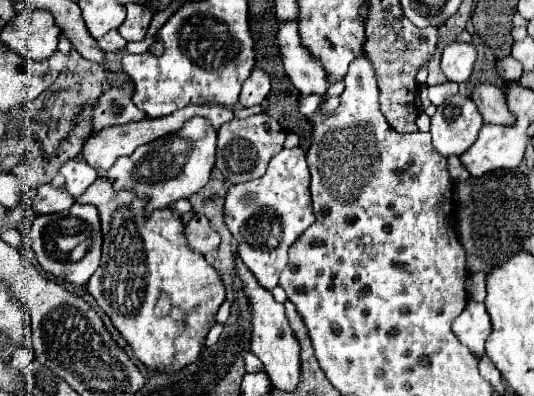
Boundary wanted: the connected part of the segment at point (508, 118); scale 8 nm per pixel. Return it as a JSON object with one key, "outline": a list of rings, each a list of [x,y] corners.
{"outline":[[[481,83],[473,89],[471,99],[475,101],[483,123],[493,123],[493,125],[513,125],[515,115],[507,107],[507,97],[505,93],[491,85],[491,83]]]}

